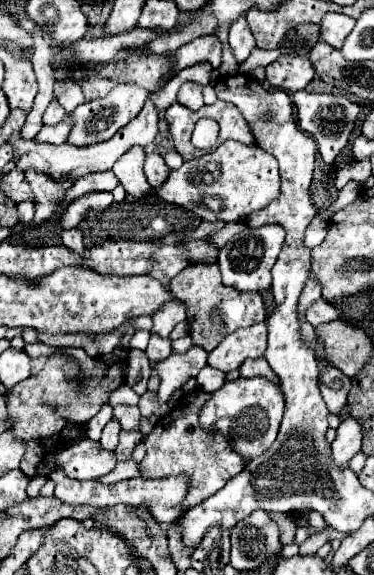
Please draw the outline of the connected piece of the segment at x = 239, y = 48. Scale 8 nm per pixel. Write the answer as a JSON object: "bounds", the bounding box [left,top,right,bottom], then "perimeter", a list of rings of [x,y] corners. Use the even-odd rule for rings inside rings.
{"bounds":[230,16,254,62],"perimeter":[[[240,16],[232,26],[230,26],[230,48],[236,56],[238,62],[244,62],[254,48],[254,36],[246,24],[245,16]]]}

